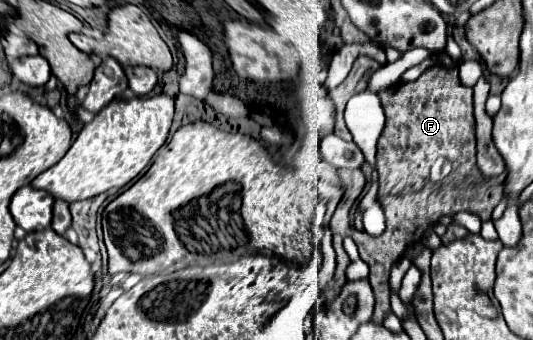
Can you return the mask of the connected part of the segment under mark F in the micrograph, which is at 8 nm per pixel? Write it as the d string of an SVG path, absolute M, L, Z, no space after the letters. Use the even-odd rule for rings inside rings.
M433 65L425 69L419 79L385 89L379 93L379 97L387 119L377 143L377 171L379 171L377 199L385 209L387 231L381 237L371 237L367 233L353 231L349 225L349 209L363 191L363 173L359 169L337 171L345 193L331 217L331 231L333 231L333 247L337 253L337 269L335 269L337 285L341 287L345 283L345 269L349 265L349 257L343 249L343 237L351 235L359 249L361 259L371 269L369 283L375 291L373 321L383 323L383 317L391 309L389 273L393 263L401 259L401 255L409 245L421 243L425 239L427 229L435 225L443 215L469 211L479 215L481 221L489 221L491 211L503 199L505 175L485 179L475 165L473 91L461 85L457 67L447 69L443 65ZM437 157L447 157L453 163L453 171L441 183L431 183L429 169ZM397 217L401 217L401 221L397 221Z

